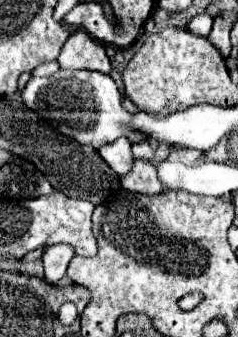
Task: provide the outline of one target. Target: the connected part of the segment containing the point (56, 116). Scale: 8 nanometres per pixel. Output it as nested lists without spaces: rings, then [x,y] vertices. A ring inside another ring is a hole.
[[[59,69],[51,77],[33,77],[23,93],[23,103],[39,113],[41,119],[49,121],[61,135],[99,149],[101,145],[113,143],[119,137],[127,137],[131,143],[147,141],[143,133],[137,133],[129,125],[131,113],[121,105],[121,91],[115,81],[99,71],[63,71]]]

